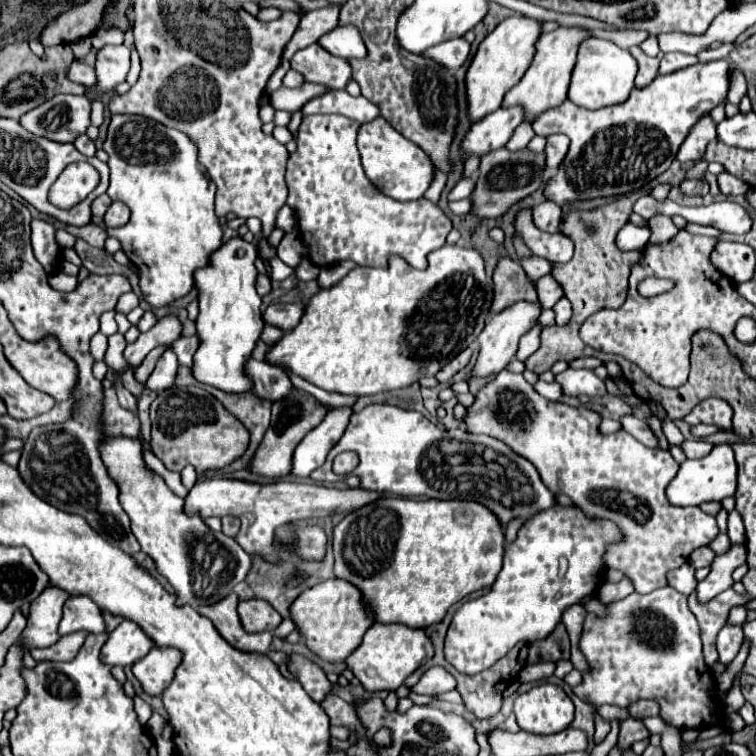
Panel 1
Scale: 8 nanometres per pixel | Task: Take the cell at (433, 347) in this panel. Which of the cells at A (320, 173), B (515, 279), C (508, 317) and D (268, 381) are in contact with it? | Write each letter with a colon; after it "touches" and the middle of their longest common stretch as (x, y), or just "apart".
A: touches (405, 260)
B: touches (492, 294)
C: touches (484, 326)
D: touches (274, 364)

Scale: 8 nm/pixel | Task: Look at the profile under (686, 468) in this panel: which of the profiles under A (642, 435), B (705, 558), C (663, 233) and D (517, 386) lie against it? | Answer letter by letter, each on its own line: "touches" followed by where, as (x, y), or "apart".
A: apart
B: apart
C: apart
D: touches (670, 500)

